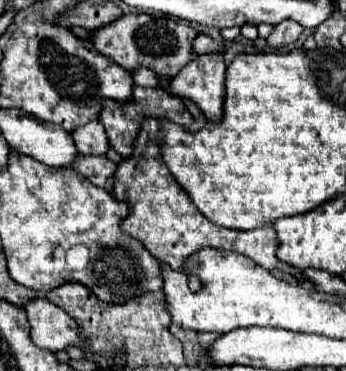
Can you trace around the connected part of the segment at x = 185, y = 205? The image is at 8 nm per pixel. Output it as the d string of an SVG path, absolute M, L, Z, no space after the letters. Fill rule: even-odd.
M146 118L142 122L142 132L138 134L136 138L136 144L134 144L134 156L132 158L126 158L120 166L118 166L118 172L116 172L116 178L114 178L114 198L126 202L130 206L131 210L129 215L122 221L122 230L131 235L134 238L138 238L146 250L158 258L160 262L168 264L172 270L182 270L184 268L184 262L188 260L188 256L192 256L194 252L200 252L202 248L222 248L226 246L226 250L232 250L232 252L240 252L248 258L252 258L256 264L268 268L268 270L284 270L288 274L294 274L294 276L300 276L304 278L304 272L298 270L298 268L292 268L284 262L280 262L276 258L276 238L274 238L274 224L266 224L266 226L260 226L260 228L254 228L254 230L230 230L230 228L220 228L216 224L212 224L196 206L194 202L190 200L190 196L180 188L180 184L176 182L176 178L172 176L172 172L164 166L164 162L160 158L150 158L150 148L158 150L158 120L154 118Z

